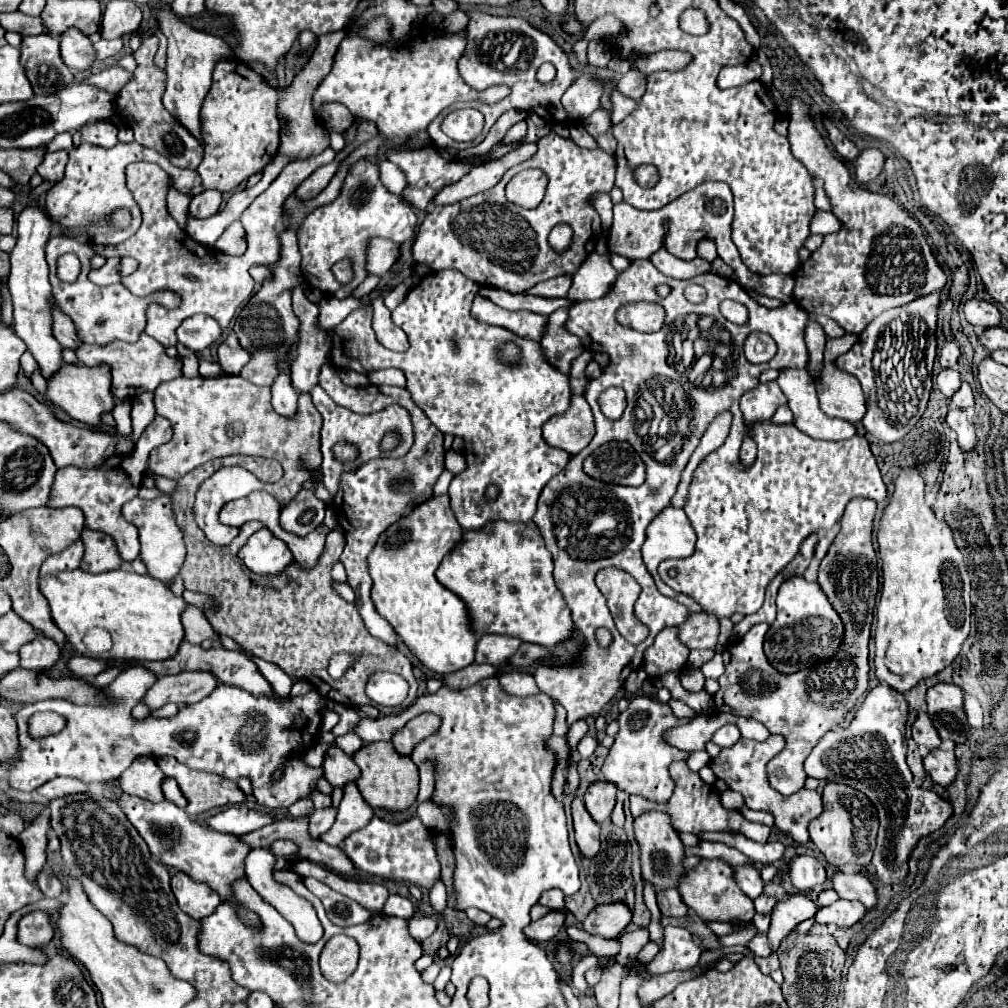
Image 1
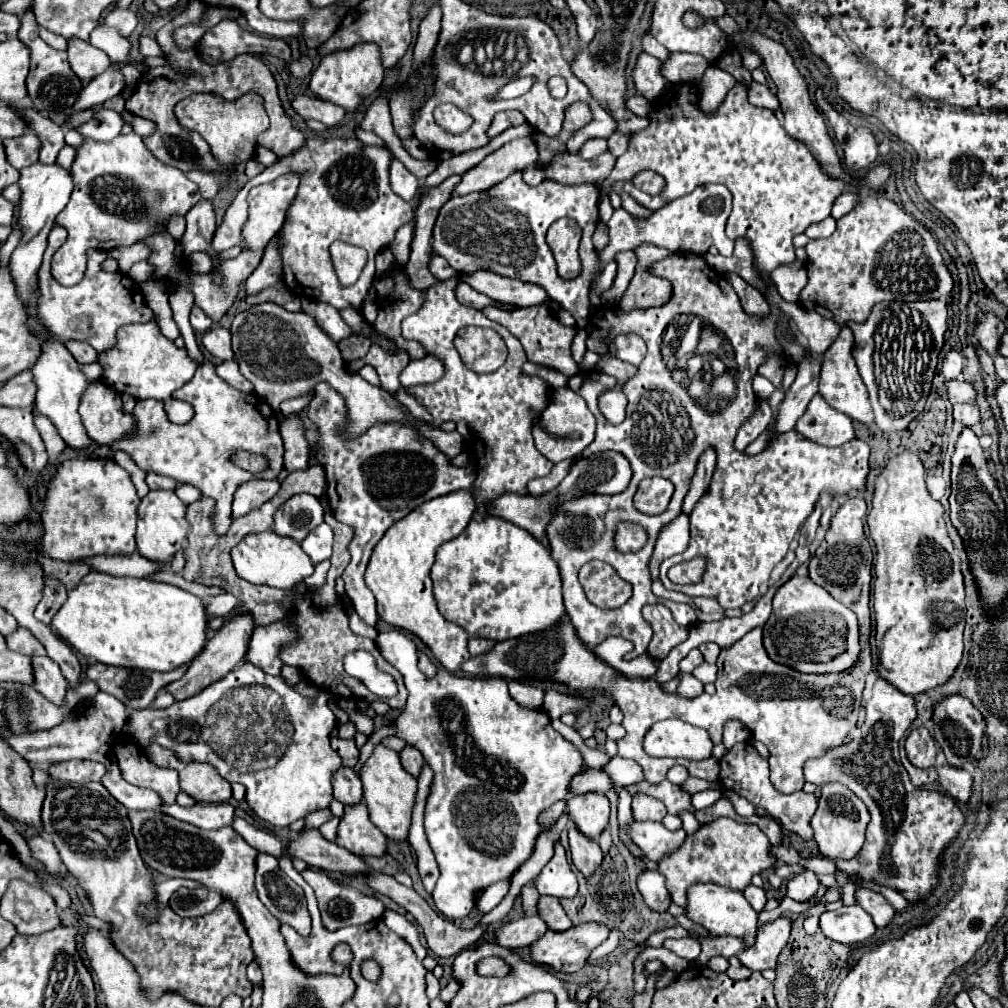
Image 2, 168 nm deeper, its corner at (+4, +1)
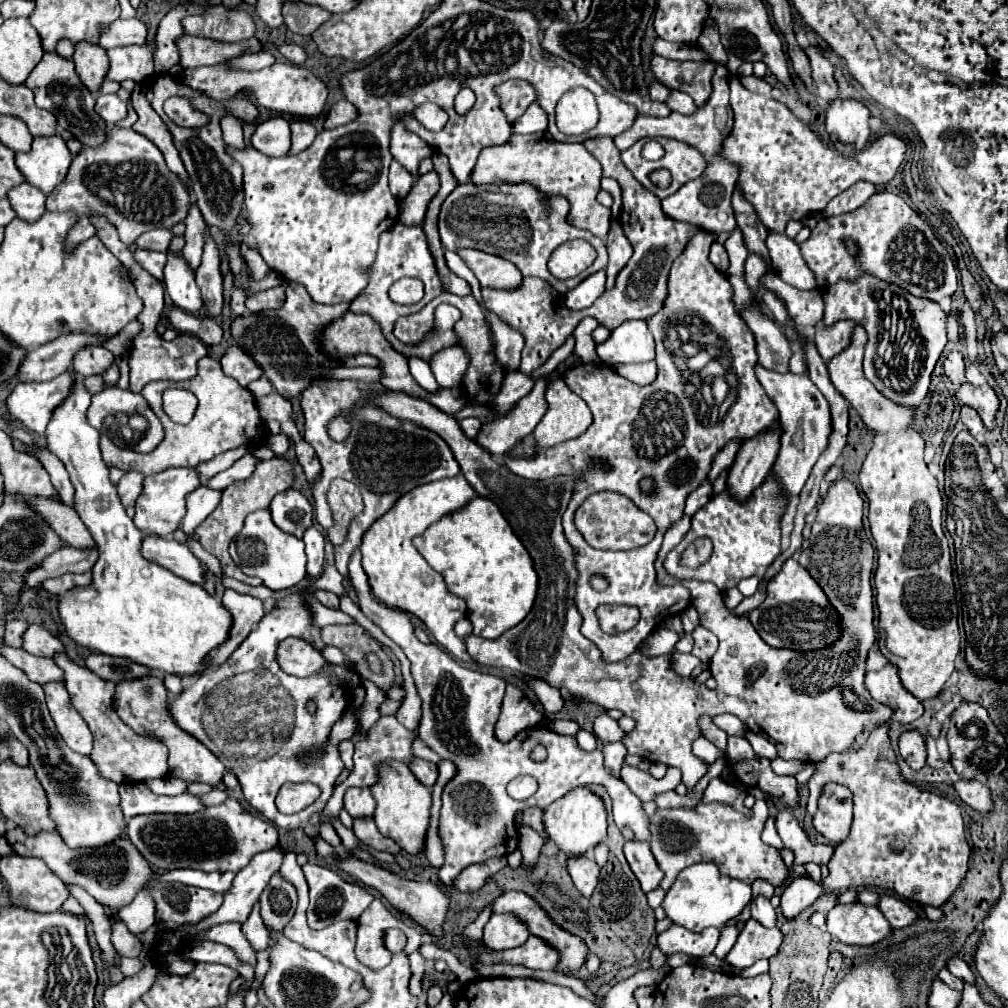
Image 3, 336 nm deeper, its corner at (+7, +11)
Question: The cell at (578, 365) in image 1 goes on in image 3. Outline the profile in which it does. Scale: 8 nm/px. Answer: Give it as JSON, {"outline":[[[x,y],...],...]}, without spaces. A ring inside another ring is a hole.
{"outline":[[[628,320],[622,326],[618,326],[610,338],[602,344],[596,346],[598,356],[606,362],[606,364],[632,364],[632,362],[648,362],[654,360],[654,340],[652,334],[646,328],[644,320]]]}

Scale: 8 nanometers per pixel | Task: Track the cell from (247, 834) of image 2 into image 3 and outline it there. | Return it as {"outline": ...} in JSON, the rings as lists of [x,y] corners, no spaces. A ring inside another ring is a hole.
{"outline":[[[212,790],[212,792],[198,797],[207,806],[220,806],[220,804],[224,804],[228,800],[228,794],[222,792],[222,790]]]}

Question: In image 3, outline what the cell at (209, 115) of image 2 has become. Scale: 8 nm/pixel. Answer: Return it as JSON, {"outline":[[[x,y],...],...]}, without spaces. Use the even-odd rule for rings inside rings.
{"outline":[[[172,96],[164,102],[164,112],[166,116],[180,124],[180,126],[188,126],[188,128],[202,128],[210,122],[210,116],[196,110],[190,102],[190,98],[184,98],[184,96]]]}

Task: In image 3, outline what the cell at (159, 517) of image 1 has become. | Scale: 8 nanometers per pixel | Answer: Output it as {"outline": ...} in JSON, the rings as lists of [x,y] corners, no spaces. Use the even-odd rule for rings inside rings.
{"outline":[[[168,468],[164,472],[144,478],[144,490],[136,500],[136,528],[144,534],[172,536],[180,528],[182,518],[186,514],[186,494],[192,492],[196,486],[200,486],[200,482],[192,468]]]}

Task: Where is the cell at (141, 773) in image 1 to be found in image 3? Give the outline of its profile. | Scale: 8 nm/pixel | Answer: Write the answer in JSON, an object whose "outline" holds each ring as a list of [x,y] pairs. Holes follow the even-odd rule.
{"outline":[[[64,652],[54,654],[54,662],[64,670],[64,684],[66,684],[66,690],[70,694],[74,708],[80,712],[80,716],[90,726],[90,732],[94,736],[94,750],[92,750],[90,758],[96,762],[100,774],[108,780],[114,780],[116,784],[140,782],[144,778],[164,778],[168,774],[166,748],[162,744],[156,744],[156,740],[138,736],[136,732],[132,732],[132,728],[128,728],[118,718],[118,714],[114,710],[114,702],[112,702],[114,684],[108,680],[100,680],[88,668],[80,668]]]}

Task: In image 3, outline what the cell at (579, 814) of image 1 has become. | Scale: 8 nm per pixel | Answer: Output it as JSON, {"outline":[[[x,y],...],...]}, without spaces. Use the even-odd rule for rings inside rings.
{"outline":[[[580,854],[580,856],[570,856],[568,860],[568,872],[576,884],[576,888],[590,898],[596,882],[598,882],[598,874],[600,874],[600,866],[588,856],[588,854]]]}

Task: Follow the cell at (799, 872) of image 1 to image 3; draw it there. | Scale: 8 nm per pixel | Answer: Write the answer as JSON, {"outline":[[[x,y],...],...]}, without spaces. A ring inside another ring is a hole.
{"outline":[[[808,876],[794,878],[782,892],[782,914],[786,918],[796,918],[806,906],[810,906],[822,894],[822,886]]]}

